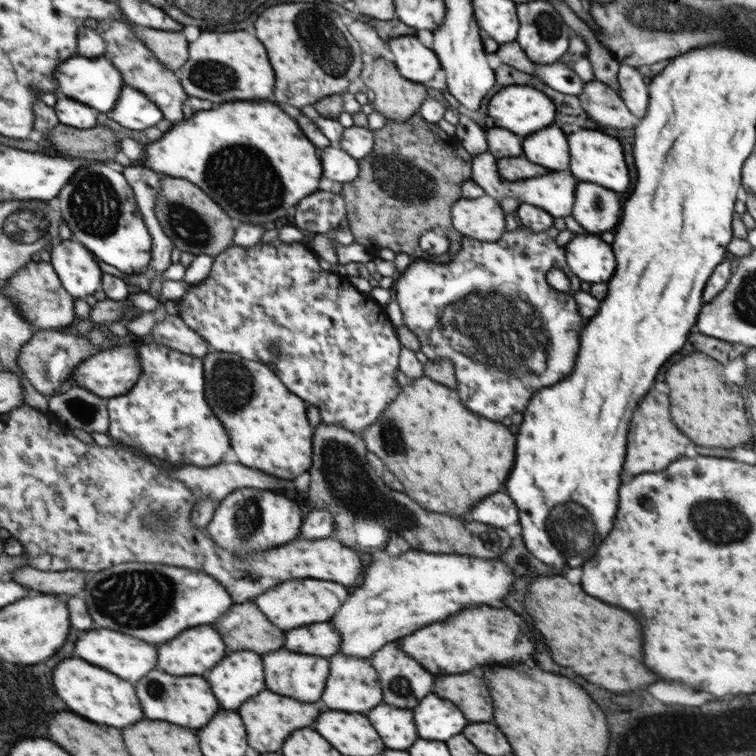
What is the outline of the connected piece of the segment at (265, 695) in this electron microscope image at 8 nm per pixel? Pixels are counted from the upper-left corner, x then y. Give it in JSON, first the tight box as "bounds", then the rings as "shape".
{"bounds":[242,690,320,752],"shape":[[[268,690],[256,694],[254,698],[250,698],[250,702],[246,702],[246,706],[242,706],[242,718],[246,718],[246,726],[250,726],[250,746],[258,752],[280,750],[282,742],[290,736],[292,730],[310,726],[318,714],[320,710],[316,704],[302,704]]]}

